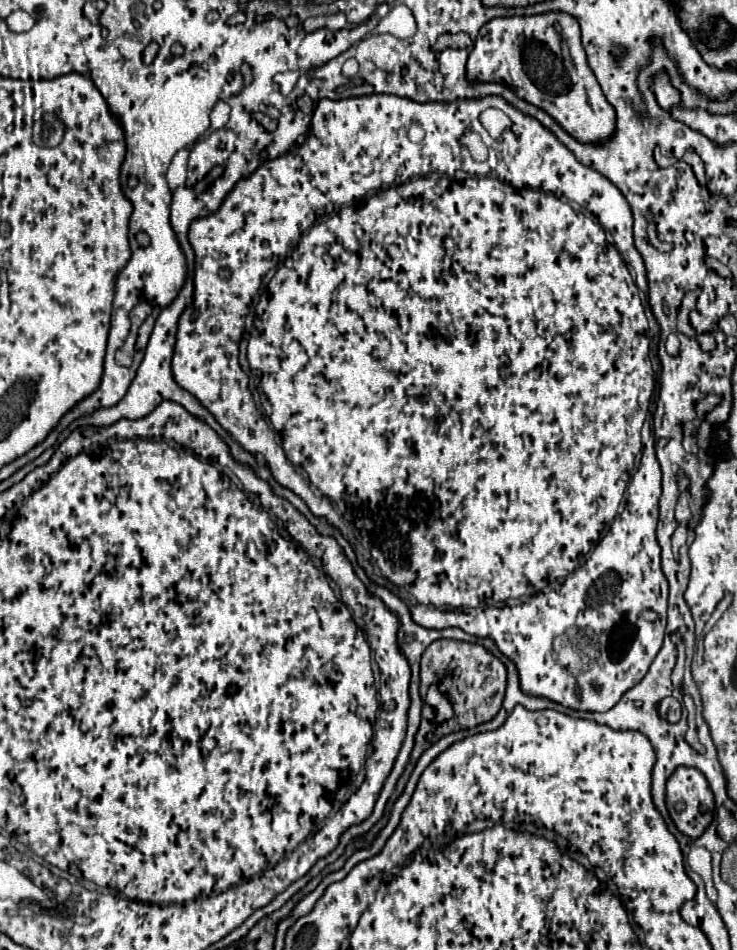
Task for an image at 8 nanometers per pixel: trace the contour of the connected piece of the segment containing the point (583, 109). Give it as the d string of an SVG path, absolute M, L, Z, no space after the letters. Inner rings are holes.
M547 12L539 16L511 16L487 22L479 30L469 54L467 78L471 82L511 84L511 90L519 98L545 110L577 142L607 142L615 132L615 108L607 102L595 74L587 66L579 24L569 14ZM563 40L567 44L567 58L561 50Z

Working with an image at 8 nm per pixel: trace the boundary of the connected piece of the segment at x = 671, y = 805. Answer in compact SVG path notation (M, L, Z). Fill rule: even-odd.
M679 766L671 778L667 780L667 808L669 808L669 814L673 818L673 822L677 824L677 828L689 836L689 838L699 838L707 826L713 822L713 816L715 816L715 800L713 800L713 792L705 780L705 776L697 770L697 768L685 768L685 766ZM681 802L685 808L681 812L675 810L675 804Z

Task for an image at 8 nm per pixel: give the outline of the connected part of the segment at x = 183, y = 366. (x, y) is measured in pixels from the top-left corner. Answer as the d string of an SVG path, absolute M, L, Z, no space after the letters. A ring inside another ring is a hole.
M371 94L371 96L361 96L361 98L345 98L345 100L327 100L327 98L325 98L325 100L321 100L321 102L319 102L319 104L317 104L317 108L315 108L315 112L313 112L313 120L311 120L311 132L309 132L309 136L307 136L307 140L305 140L305 142L303 142L303 144L301 144L301 146L299 146L299 150L295 150L295 152L287 152L287 154L283 154L283 156L279 156L279 158L275 158L275 160L267 160L267 162L263 162L263 164L261 164L261 166L259 166L259 168L257 168L257 170L255 170L255 172L253 172L253 174L251 174L251 176L249 176L249 178L243 178L243 180L241 180L241 182L239 182L239 184L237 184L237 186L235 186L235 188L233 188L233 190L231 190L231 194L229 194L229 196L227 196L227 198L225 198L225 202L223 202L223 204L221 204L221 208L219 208L219 210L217 210L217 212L215 212L215 214L211 214L211 216L207 216L207 218L201 218L201 220L195 220L195 222L193 222L193 224L191 224L191 230L189 230L189 242L191 242L191 246L193 246L193 250L195 250L195 294L193 294L193 306L191 306L191 308L189 308L189 310L185 310L185 312L183 312L183 316L181 316L181 320L179 320L179 332L177 332L177 344L175 344L175 354L173 354L173 374L175 374L175 380L177 380L177 384L179 384L179 386L181 386L181 388L185 388L185 390L189 390L189 392L191 392L191 394L193 394L193 396L195 396L195 398L197 398L197 400L199 400L199 402L201 402L201 404L203 404L203 406L205 406L205 408L207 408L207 410L209 410L209 412L211 412L211 414L213 414L213 416L215 416L215 418L217 418L217 422L219 422L219 424L221 424L221 426L223 426L223 428L225 428L225 430L227 430L227 432L229 432L229 434L231 434L231 436L233 436L233 438L235 438L235 440L237 440L237 442L239 442L239 444L241 444L241 446L243 446L243 448L245 448L245 450L249 450L249 452L251 452L251 454L263 454L263 456L265 456L265 460L267 460L267 464L269 464L269 468L271 468L271 472L273 472L273 476L275 476L275 480L277 480L277 482L279 482L279 484L281 484L281 486L285 486L285 488L289 488L289 490L293 490L293 492L295 492L295 494L297 494L297 496L301 496L301 498L303 498L303 500L305 500L305 504L307 504L307 506L309 506L309 510L311 510L311 512L313 512L313 514L315 514L315 516L325 516L325 518L327 518L327 520L329 520L329 522L331 522L331 524L333 524L333 526L337 526L337 528L341 528L341 526L343 526L343 536L345 536L345 538L347 538L347 534L349 534L349 542L351 542L351 544L353 544L353 546L369 546L369 550L365 550L365 552L371 552L371 558L373 558L373 560L375 560L375 564L377 564L377 566L379 566L379 568L381 568L381 572L383 572L383 576L385 576L385 578L389 578L389 580L391 580L391 582L393 582L393 584L395 584L395 586L397 586L397 590L399 590L399 592L403 592L403 594L405 594L405 596L403 596L403 598L407 598L407 602L409 602L409 596L415 596L415 600L417 600L417 602L419 602L419 604L425 604L425 606L427 606L427 604L433 604L433 606L435 606L435 608L441 608L441 606L453 606L453 608L441 608L441 610L451 610L451 612L453 612L453 614L451 614L451 612L445 612L445 614L435 614L435 616L417 616L417 620L415 620L415 622L417 622L417 624L421 624L421 626L423 626L423 628L437 628L437 630L439 630L439 628L449 628L449 626L457 626L457 628L461 628L461 630L463 630L463 632L467 632L467 634L475 634L475 636L481 636L481 638L483 638L483 636L489 636L489 638L495 638L495 644L497 644L497 648L499 648L499 650L501 650L501 652L503 652L503 654L505 654L505 656L509 656L509 658L511 658L511 660L513 660L513 662L515 662L515 664L517 664L517 670L519 670L519 678L521 678L521 690L523 690L523 692L527 692L527 694L533 694L533 696L543 696L543 698L549 698L549 700L553 700L553 702L559 702L559 704L563 704L563 706L567 706L567 708L573 708L573 710L581 710L581 712L605 712L605 710L609 710L609 708L613 708L613 706L615 706L615 704L617 704L617 702L619 702L619 700L621 700L621 696L623 696L623 694L625 694L625 692L627 692L627 690L629 690L629 688L633 688L633 686L635 686L635 684L637 684L637 682L641 682L641 680L643 680L643 676L645 676L645 674L647 674L647 670L649 670L649 666L651 666L651 662L653 662L653 658L655 658L655 656L657 656L657 652L659 652L659 648L661 648L661 644L663 644L663 634L665 634L665 618L667 618L667 594L669 594L669 586L667 586L667 578L665 578L665 574L663 574L663 570L661 570L661 546L659 546L659 542L657 542L657 536L655 536L655 528L657 528L657 520L659 520L659 496L661 496L661 468L659 468L659 462L657 462L657 458L655 458L655 450L653 450L653 446L647 446L647 444L645 444L645 448L643 448L643 444L641 444L641 426L643 426L643 422L645 422L645 416L647 416L647 410L649 410L649 400L651 400L651 394L653 394L653 388L655 388L655 378L653 378L653 368L651 368L651 362L649 362L649 327L650 327L650 331L651 331L651 332L652 332L652 333L654 333L654 336L653 336L653 338L652 338L652 340L651 340L651 344L652 344L652 345L657 345L657 344L658 344L658 343L659 343L659 340L660 340L660 339L659 339L659 335L658 335L658 333L657 333L657 330L656 330L656 329L657 329L657 321L656 321L656 319L655 319L655 317L654 317L654 315L653 315L653 313L652 313L652 311L651 311L651 309L650 309L650 308L649 308L649 307L647 307L647 308L646 308L646 309L645 309L645 312L643 312L643 306L641 306L641 298L639 298L639 294L637 294L637 290L635 290L635 284L636 284L636 285L637 285L637 287L638 287L638 288L639 288L639 290L641 290L641 291L642 291L642 292L644 292L644 293L645 293L645 295L647 295L647 292L648 292L648 280L647 280L647 274L645 274L645 266L643 266L643 260L641 260L641 254L639 254L639 252L637 252L637 250L635 250L635 246L633 246L633 216L631 216L631 208L629 208L629 206L627 206L627 200L625 200L625 198L623 198L623 194L621 194L621 192L619 192L619 190L617 190L617 186L615 186L615 184L611 184L611 180L607 180L607 178L603 178L603 174L599 174L599 172L597 172L597 170L591 170L591 168L589 168L589 166L583 166L583 164L581 164L581 162L579 162L579 160L577 160L577 158L575 158L575 156L573 156L573 154L571 154L571 150L567 150L567 148L565 148L565 146L563 146L563 144L561 144L561 142L559 142L559 140L557 140L557 138L555 138L555 136L553 136L553 134L551 134L551 130L547 130L547 128L545 128L545 126L541 126L541 124L539 124L539 122L535 122L535 118L531 118L531 116L525 116L525 114L523 114L523 112L519 112L519 110L515 110L515 108L513 108L513 106L511 106L511 104L509 104L509 102L505 102L505 100L503 100L503 98L499 98L499 96L487 96L487 98L479 98L479 100L455 100L455 102L447 102L447 104L441 104L441 102L427 102L427 104L419 104L419 102L411 102L411 100L409 100L409 98L399 98L399 96L391 96L391 94ZM487 108L499 108L499 110L503 110L503 112L505 112L505 114L507 114L507 116L509 116L509 120L511 120L511 128L507 128L507 130L503 130L503 134L501 134L501 140L499 140L499 142L485 142L485 144L487 144L487 148L489 148L489 158L487 158L487 160L485 160L485 162L475 162L475 160L473 160L473 158L471 158L471 154L469 154L469 150L467 150L467 148L465 148L465 146L463 146L463 144L461 144L461 142L459 142L459 138L461 138L461 136L463 136L463 134L469 134L469 132L477 132L477 130L479 130L479 126L471 126L471 122L473 122L473 120L477 120L477 118L479 118L479 114L481 114L481 112L483 112L483 110L487 110ZM551 190L553 190L553 192L555 192L555 190L557 190L557 192L563 192L563 198L555 198L555 194L551 194ZM607 234L611 234L611 242L613 242L613 248L615 248L615 246L617 246L617 248L615 248L615 250L609 250L609 246L611 246L611 244L609 244L609 242L607 242ZM283 258L287 258L287 260L285 260L285 264L283 264L283 266L281 266L281 268L279 268L279 270L277 270L277 272L275 272L275 276L273 276L273 280L271 280L271 282L269 282L269 290L267 290L267 300L265 300L265 304L263 304L263 306L259 306L259 310L257 310L257 318L255 318L255 330L253 330L253 332L251 332L251 336L249 336L249 366L250 366L250 372L251 372L251 374L252 374L252 375L253 375L253 376L251 376L251 377L252 377L252 378L253 378L253 379L254 379L254 382L255 382L255 383L256 383L256 385L258 385L258 384L259 384L259 392L261 392L261 410L263 410L263 412L265 412L265 414L267 414L267 418L269 418L269 420L271 420L271 424L273 424L273 426L271 426L271 424L269 424L269 422L267 422L267 418L265 418L265 414L263 414L263 412L261 412L261 410L259 410L259 408L257 408L257 404L255 404L255 400L253 400L253 396L251 396L251 390L249 390L249 376L247 376L247 374L245 374L245 372L243 372L243 368L241 368L241 364L239 364L239 342L241 342L241 336L243 336L243 328L245 328L245 316L247 316L247 314L249 314L249 310L251 310L251 306L253 306L253 298L255 298L255 294L257 294L257 290L259 290L259 286L261 286L261 282L263 282L263 278L265 278L265 274L267 274L267 272L269 272L269 270L271 270L271 268L277 268L277 266L279 266L279 262L283 262ZM225 268L227 268L227 270L231 270L231 276L229 276L229 278L221 278L221 276L219 276L219 272L221 272L221 270L225 270ZM273 428L275 428L275 430L277 430L277 432L279 432L279 434L281 434L281 438L283 438L283 448L285 448L285 452L287 452L287 456L285 456L285 452L283 452L283 448L281 448L281 444L279 444L279 442L277 442L277 434L275 434L275 430L273 430ZM641 448L643 448L643 458L641 458L641 466L639 466L639 470L637 470L637 472L635 472L635 460L637 460L637 456L639 456L639 452L641 452ZM291 464L295 464L295 466L301 466L301 468L303 468L303 470L305 470L305 472L307 472L307 476L309 476L309 480L311 480L311 482L313 482L313 484L315 484L315 486L317 486L317 488L319 488L319 490L321 490L321 494L325 494L325 496L329 496L329 498L331 498L331 500L333 500L333 502L335 502L335 504L337 504L337 510L339 510L339 512L337 512L337 510L335 510L335 508L333 508L333 504L331 504L331 500L329 500L329 498L323 498L323 496L321 496L321 498L319 498L319 496L315 496L315 492L313 492L313 490L311 490L311 486L309 486L309 484L307 484L307 480L305 480L305 476L303 476L303 474L301 474L301 472L299 472L299 470L297 470L297 468L295 468L295 466L291 466ZM627 484L629 484L629 496L627 496L627 504L625 504L625 510L623 510L623 512L621 512L621 514L619 514L619 516L617 516L617 508L619 508L619 504L621 504L621 500L623 500L623 494L625 494L625 490L627 490ZM569 628L581 628L581 630L587 630L587 634L589 634L589 654L583 654L583 666L581 666L581 668L579 668L579 670L567 670L567 668L563 668L563 666L559 666L559 664L557 664L557 662L555 662L555 658L553 658L553 640L555 640L555 638L557 638L557 636L561 636L561 634L565 634L565 632L567 632L567 630L569 630Z

